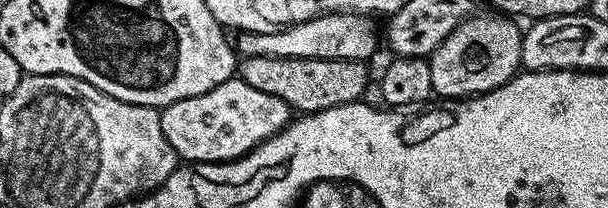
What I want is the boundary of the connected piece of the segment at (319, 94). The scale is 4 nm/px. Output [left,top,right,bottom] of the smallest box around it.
[239,57,369,114]

